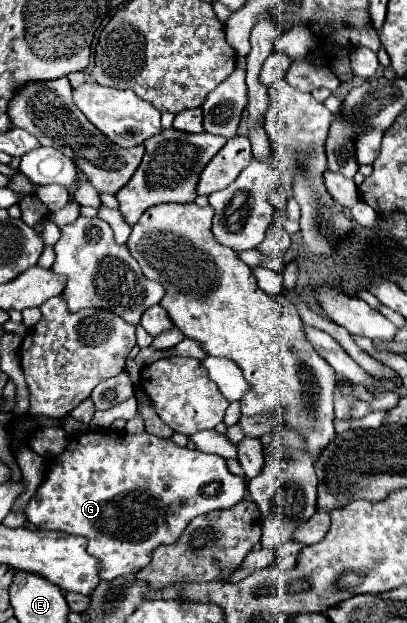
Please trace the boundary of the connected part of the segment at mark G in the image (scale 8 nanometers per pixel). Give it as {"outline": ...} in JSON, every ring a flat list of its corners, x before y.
{"outline":[[115,430,85,432,71,438,65,452,55,456,35,496,29,500,27,520,43,530,63,530,85,536,89,540,89,554,101,560,101,580,113,580,123,574,145,568,151,554,161,544,173,544,185,524,209,510,233,508,245,498,247,480,227,470,221,456,189,450,173,444,167,438,153,434,127,434]]}

